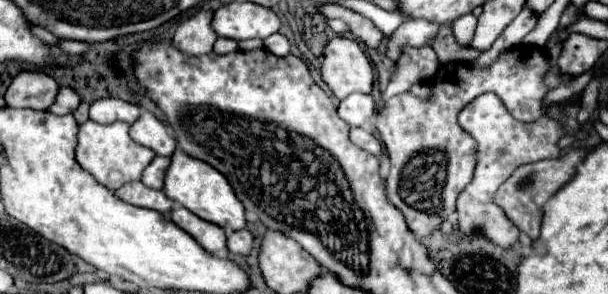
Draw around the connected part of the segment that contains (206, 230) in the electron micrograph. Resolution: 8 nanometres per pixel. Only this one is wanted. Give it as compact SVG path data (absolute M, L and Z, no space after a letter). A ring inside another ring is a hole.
M174 207L170 213L170 219L184 229L186 233L190 233L208 253L218 253L222 249L226 249L226 231L214 223L202 221L200 217L196 217L194 213L190 213L184 207Z

